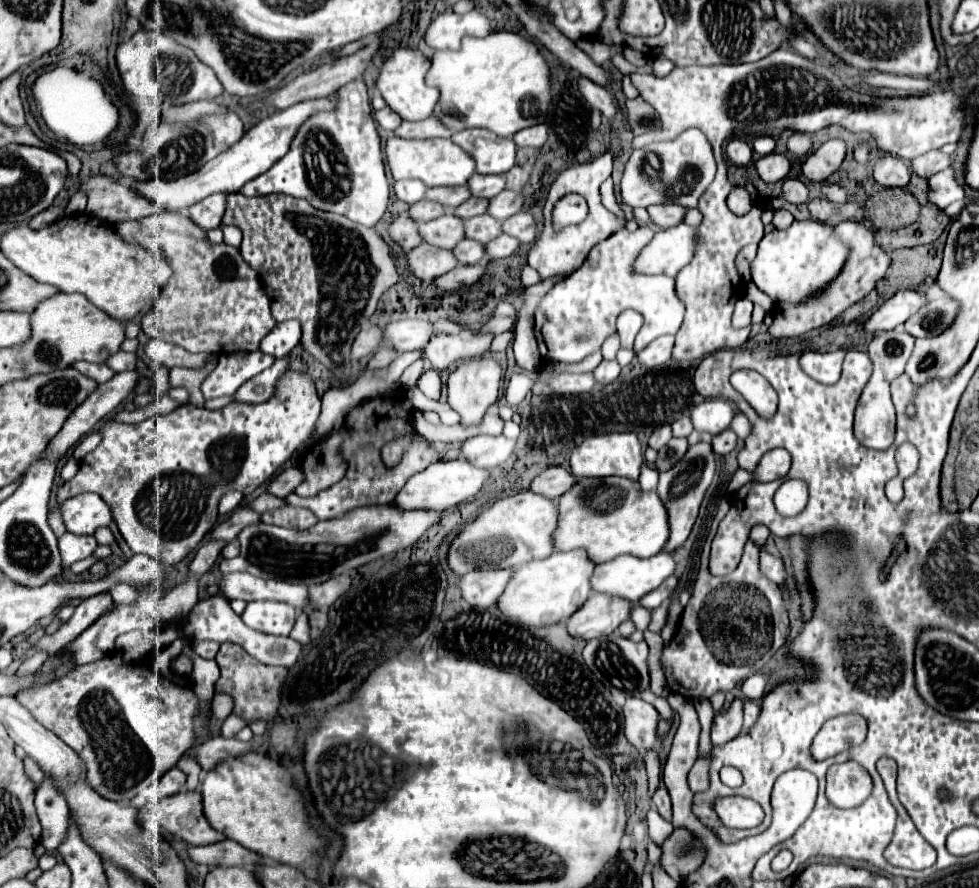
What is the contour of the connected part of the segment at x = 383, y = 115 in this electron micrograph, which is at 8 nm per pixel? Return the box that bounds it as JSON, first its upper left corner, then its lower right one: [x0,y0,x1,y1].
[374,108,402,132]

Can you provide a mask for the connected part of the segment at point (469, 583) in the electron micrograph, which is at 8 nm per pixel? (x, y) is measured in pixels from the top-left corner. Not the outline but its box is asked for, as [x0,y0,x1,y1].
[456,568,514,608]

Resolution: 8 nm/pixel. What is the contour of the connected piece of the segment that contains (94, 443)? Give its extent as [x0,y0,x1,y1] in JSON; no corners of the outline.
[74,431,101,461]

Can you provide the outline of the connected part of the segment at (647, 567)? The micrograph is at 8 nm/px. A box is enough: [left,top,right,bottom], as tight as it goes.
[590,552,674,602]

